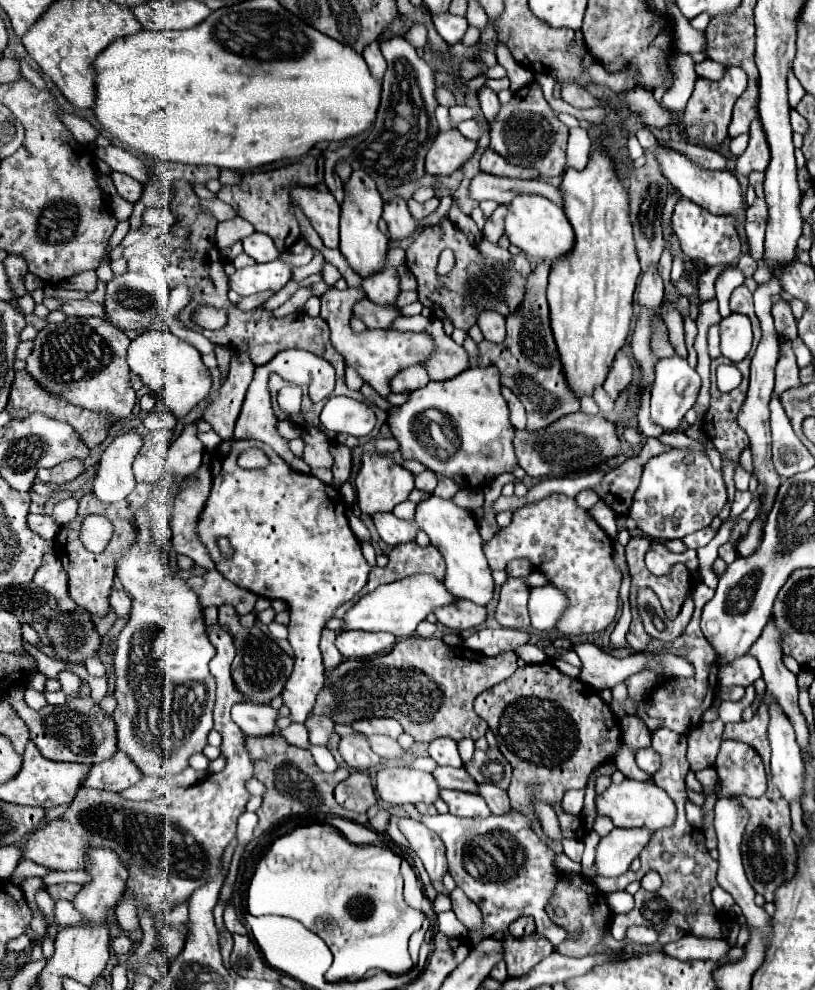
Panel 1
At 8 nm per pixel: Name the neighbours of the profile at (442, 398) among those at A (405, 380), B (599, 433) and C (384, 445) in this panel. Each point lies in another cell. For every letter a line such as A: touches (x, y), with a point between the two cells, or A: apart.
A: touches (420, 387)
B: touches (514, 449)
C: touches (397, 442)

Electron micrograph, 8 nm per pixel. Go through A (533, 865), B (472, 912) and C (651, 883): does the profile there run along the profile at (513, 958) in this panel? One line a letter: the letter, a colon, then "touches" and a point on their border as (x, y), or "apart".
A: touches (546, 938)
B: apart
C: apart

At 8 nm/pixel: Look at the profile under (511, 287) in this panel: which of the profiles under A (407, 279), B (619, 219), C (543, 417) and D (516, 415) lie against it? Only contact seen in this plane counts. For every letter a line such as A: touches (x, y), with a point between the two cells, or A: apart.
A: touches (412, 274)
B: apart
C: touches (524, 295)
D: apart

